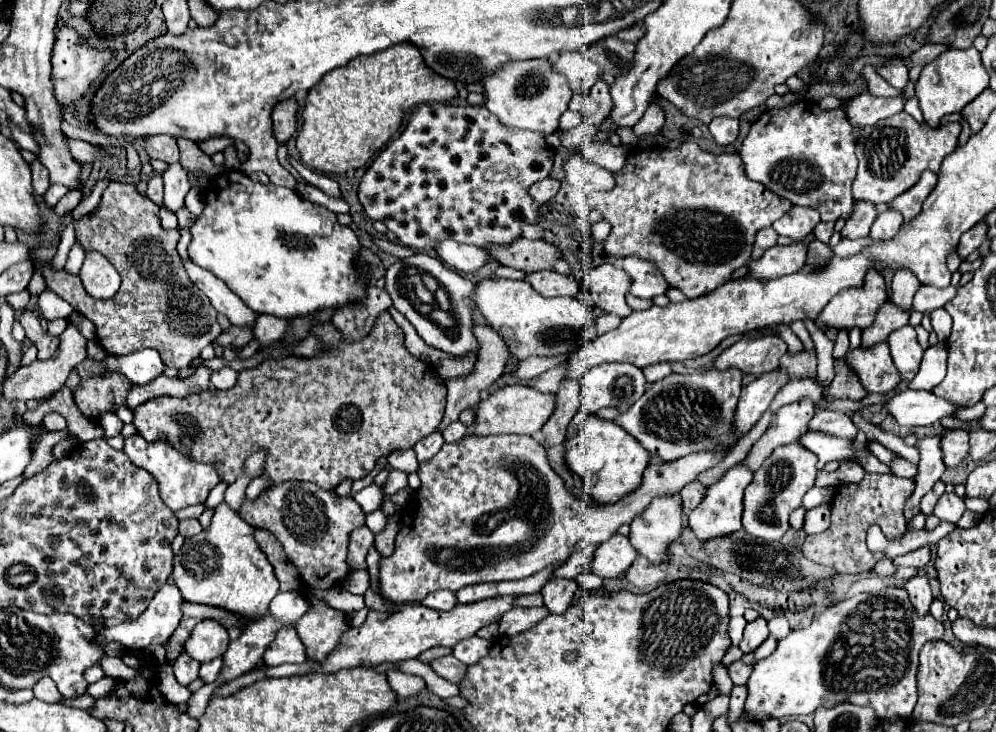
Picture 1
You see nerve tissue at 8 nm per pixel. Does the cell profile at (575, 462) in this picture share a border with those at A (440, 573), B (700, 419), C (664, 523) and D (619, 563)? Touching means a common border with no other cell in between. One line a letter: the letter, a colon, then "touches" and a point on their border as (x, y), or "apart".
A: touches (631, 491)
B: touches (632, 436)
C: apart
D: apart

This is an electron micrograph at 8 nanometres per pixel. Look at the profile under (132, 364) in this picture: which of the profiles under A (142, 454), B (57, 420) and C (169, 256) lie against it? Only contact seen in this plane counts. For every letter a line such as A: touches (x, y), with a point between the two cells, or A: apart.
A: apart
B: apart
C: touches (138, 350)

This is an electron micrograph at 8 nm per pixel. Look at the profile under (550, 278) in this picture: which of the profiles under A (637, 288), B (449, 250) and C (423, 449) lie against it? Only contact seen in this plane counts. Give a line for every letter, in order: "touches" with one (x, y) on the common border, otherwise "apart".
A: apart
B: apart
C: apart

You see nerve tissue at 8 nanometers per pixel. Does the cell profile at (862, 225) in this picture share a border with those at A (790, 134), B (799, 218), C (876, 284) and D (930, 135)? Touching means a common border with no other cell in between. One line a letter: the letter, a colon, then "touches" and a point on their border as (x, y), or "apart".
A: touches (851, 211)
B: apart
C: apart
D: touches (865, 200)

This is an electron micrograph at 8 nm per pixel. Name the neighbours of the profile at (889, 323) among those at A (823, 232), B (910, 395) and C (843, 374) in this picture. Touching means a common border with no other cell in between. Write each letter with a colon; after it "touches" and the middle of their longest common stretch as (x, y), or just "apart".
A: apart
B: apart
C: apart

